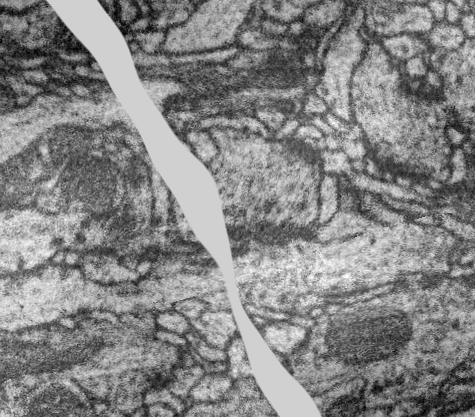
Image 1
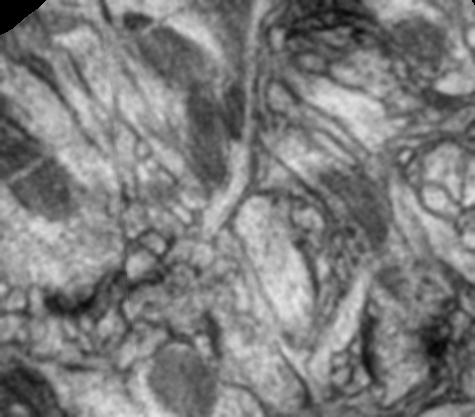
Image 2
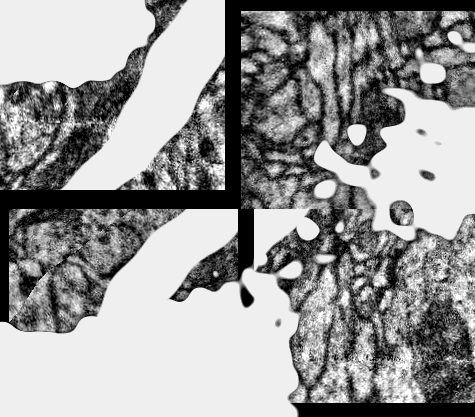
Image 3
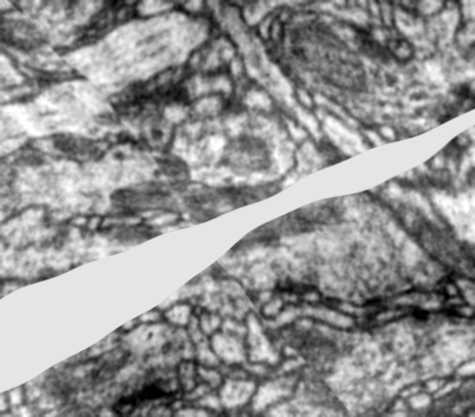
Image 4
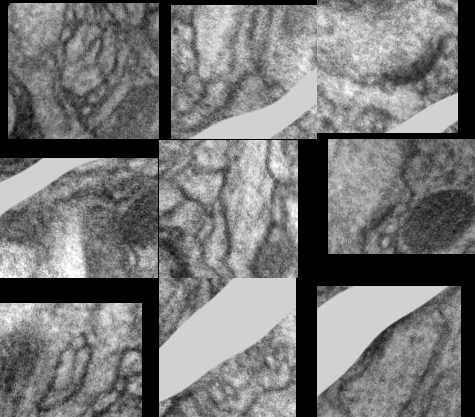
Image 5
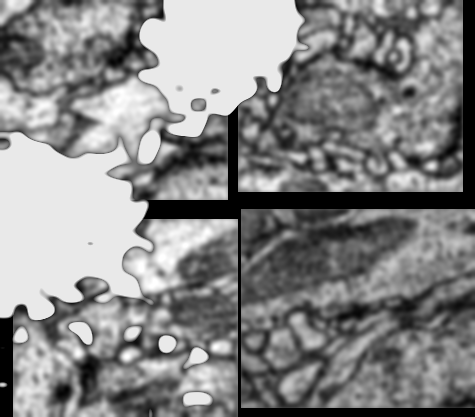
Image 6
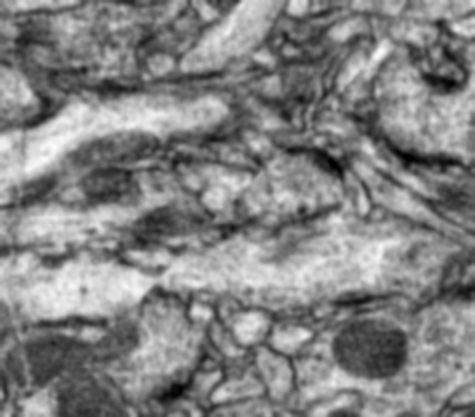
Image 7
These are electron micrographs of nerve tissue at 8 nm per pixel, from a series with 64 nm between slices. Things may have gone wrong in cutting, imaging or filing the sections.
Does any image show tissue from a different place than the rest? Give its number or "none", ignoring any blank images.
none

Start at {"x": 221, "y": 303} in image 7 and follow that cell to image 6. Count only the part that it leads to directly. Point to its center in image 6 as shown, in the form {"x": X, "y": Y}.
{"x": 254, "y": 340}

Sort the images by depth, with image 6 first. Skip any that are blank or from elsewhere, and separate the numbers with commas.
6, 4, 7, 1, 5, 2, 3

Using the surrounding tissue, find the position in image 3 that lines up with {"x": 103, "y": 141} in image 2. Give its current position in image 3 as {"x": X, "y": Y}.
{"x": 364, "y": 346}

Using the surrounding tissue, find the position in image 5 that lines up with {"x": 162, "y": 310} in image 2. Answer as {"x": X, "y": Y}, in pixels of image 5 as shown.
{"x": 194, "y": 154}

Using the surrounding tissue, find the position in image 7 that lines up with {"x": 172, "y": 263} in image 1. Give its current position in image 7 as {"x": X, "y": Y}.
{"x": 249, "y": 245}

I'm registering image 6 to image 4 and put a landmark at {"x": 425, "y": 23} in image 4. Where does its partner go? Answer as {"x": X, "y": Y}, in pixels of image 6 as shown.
{"x": 421, "y": 29}

